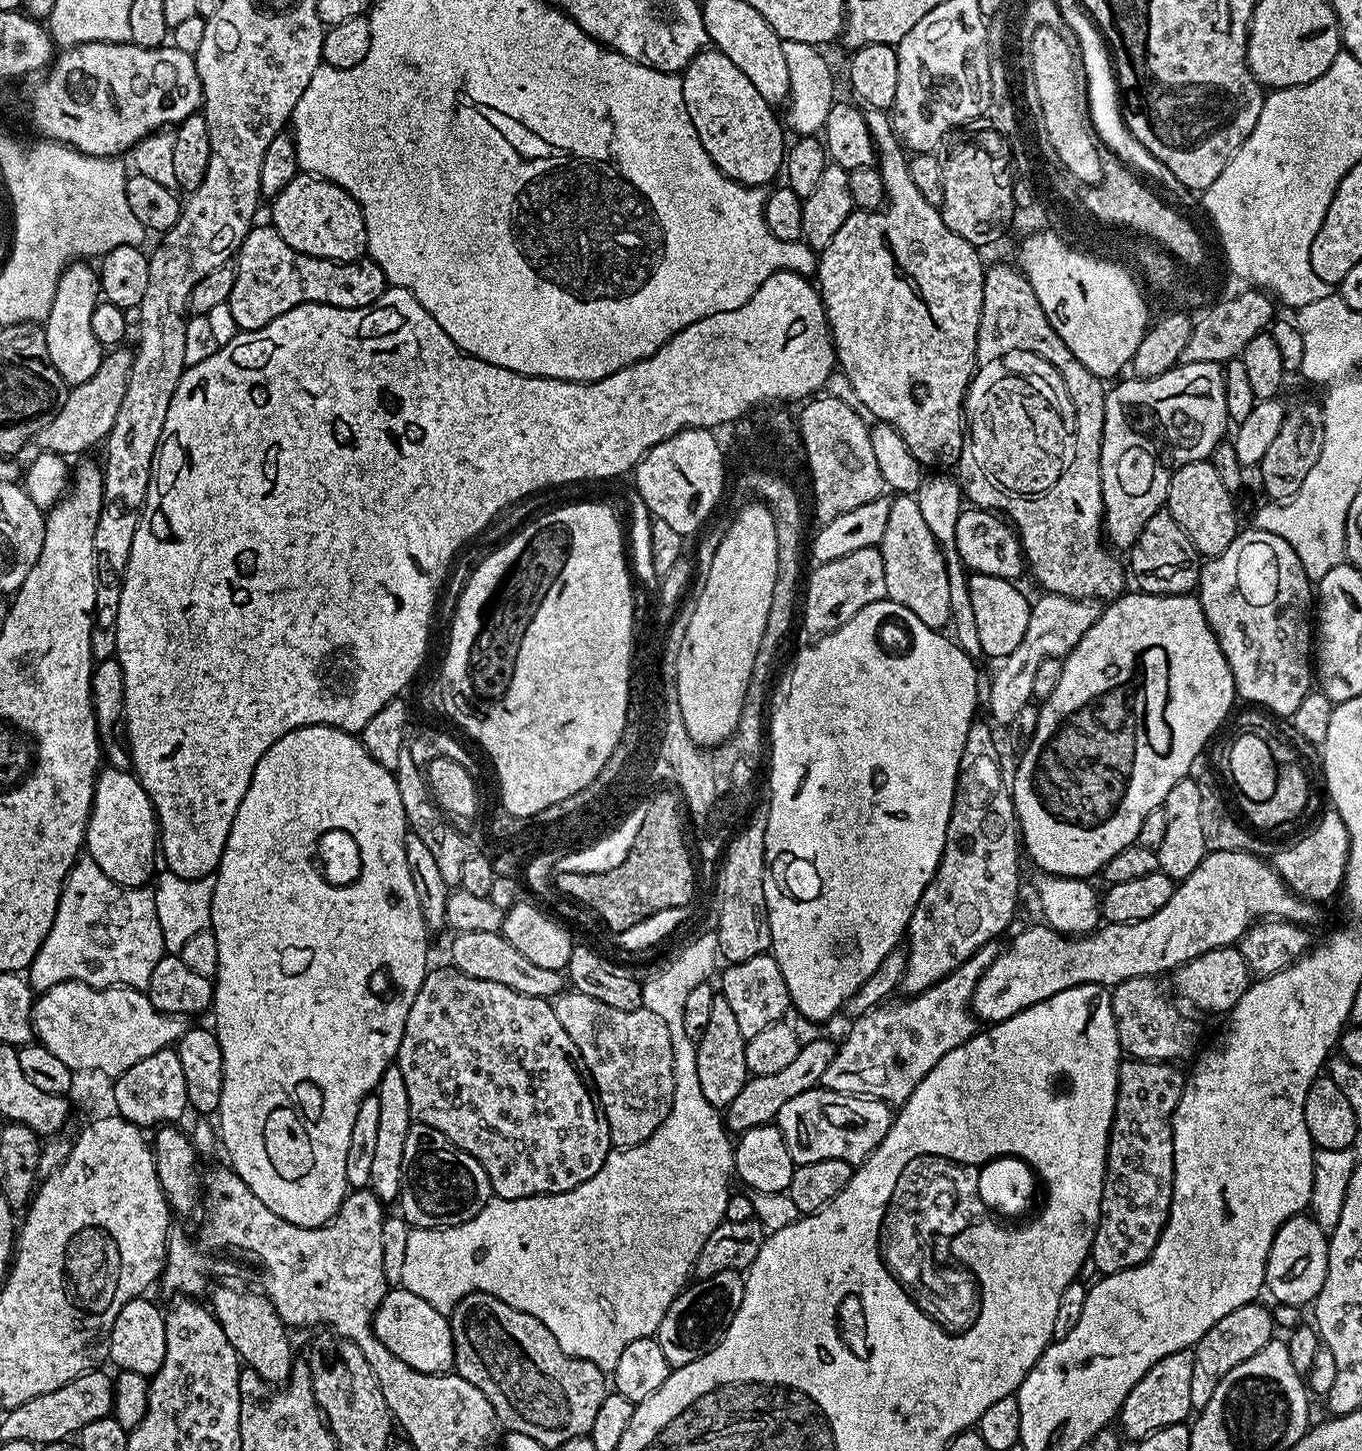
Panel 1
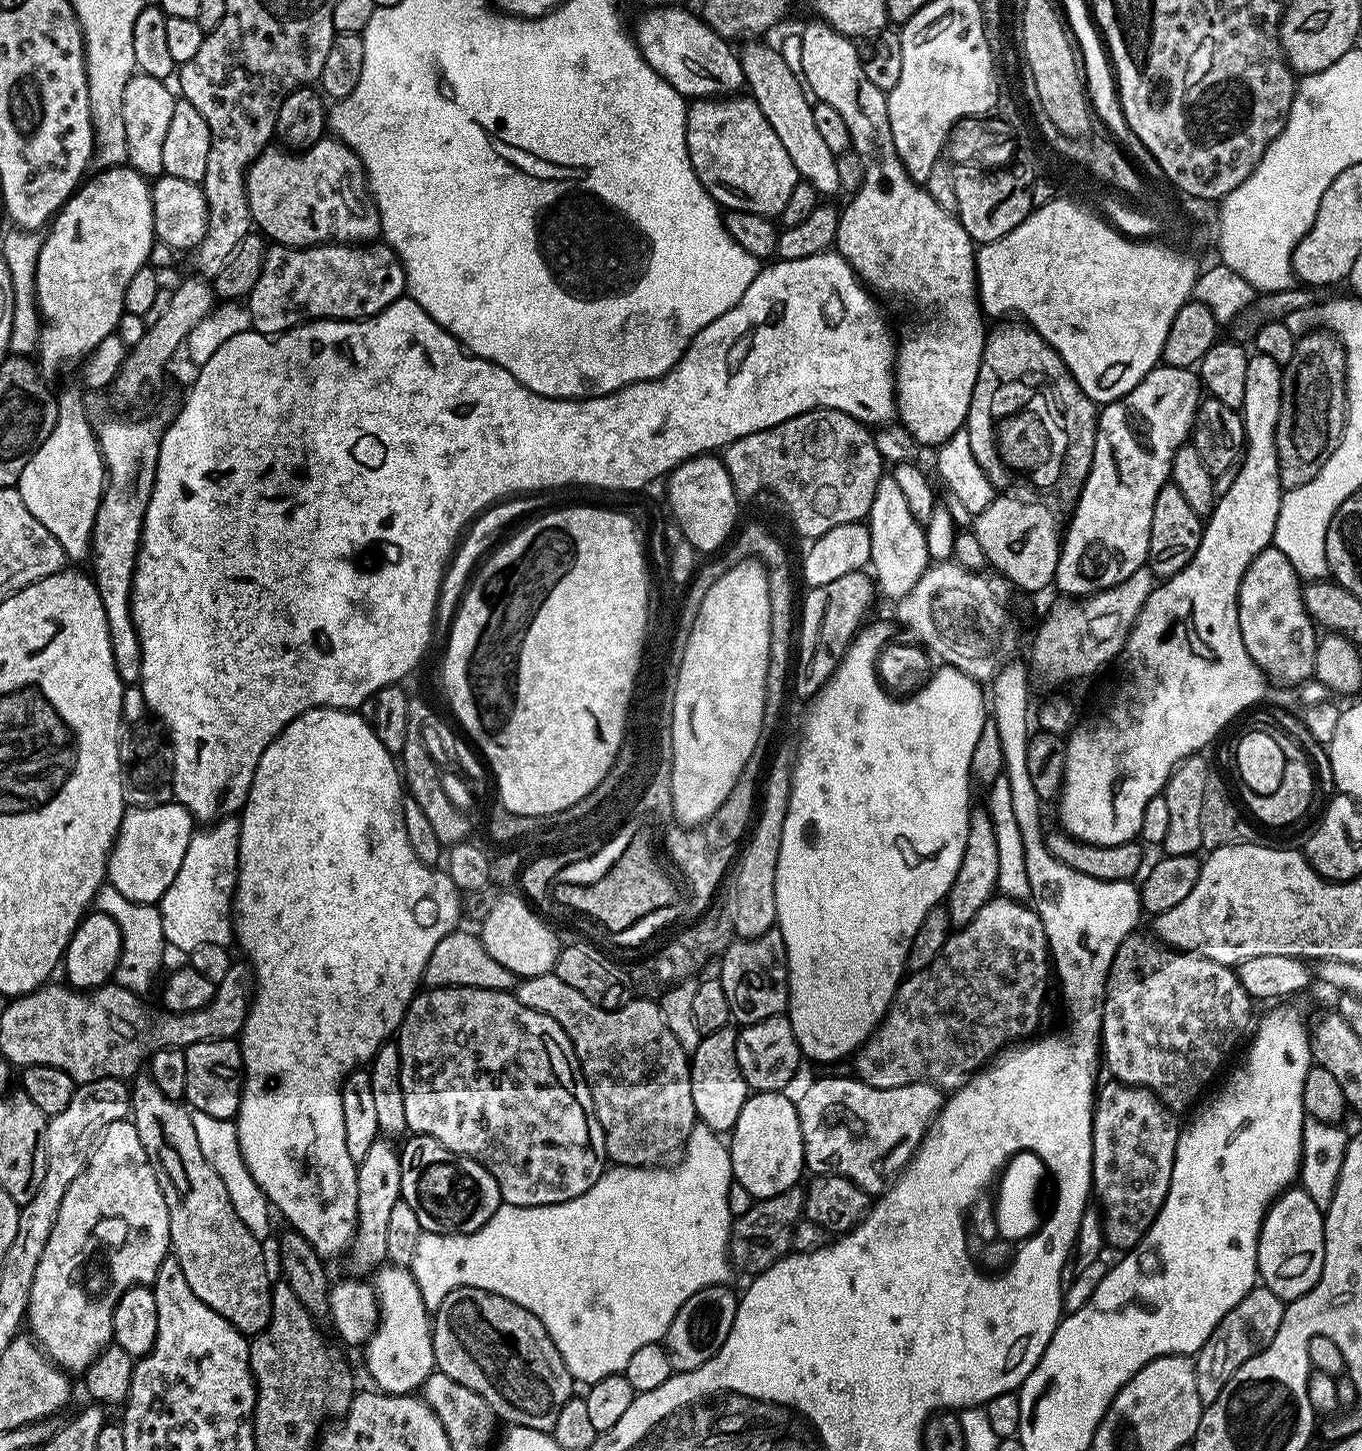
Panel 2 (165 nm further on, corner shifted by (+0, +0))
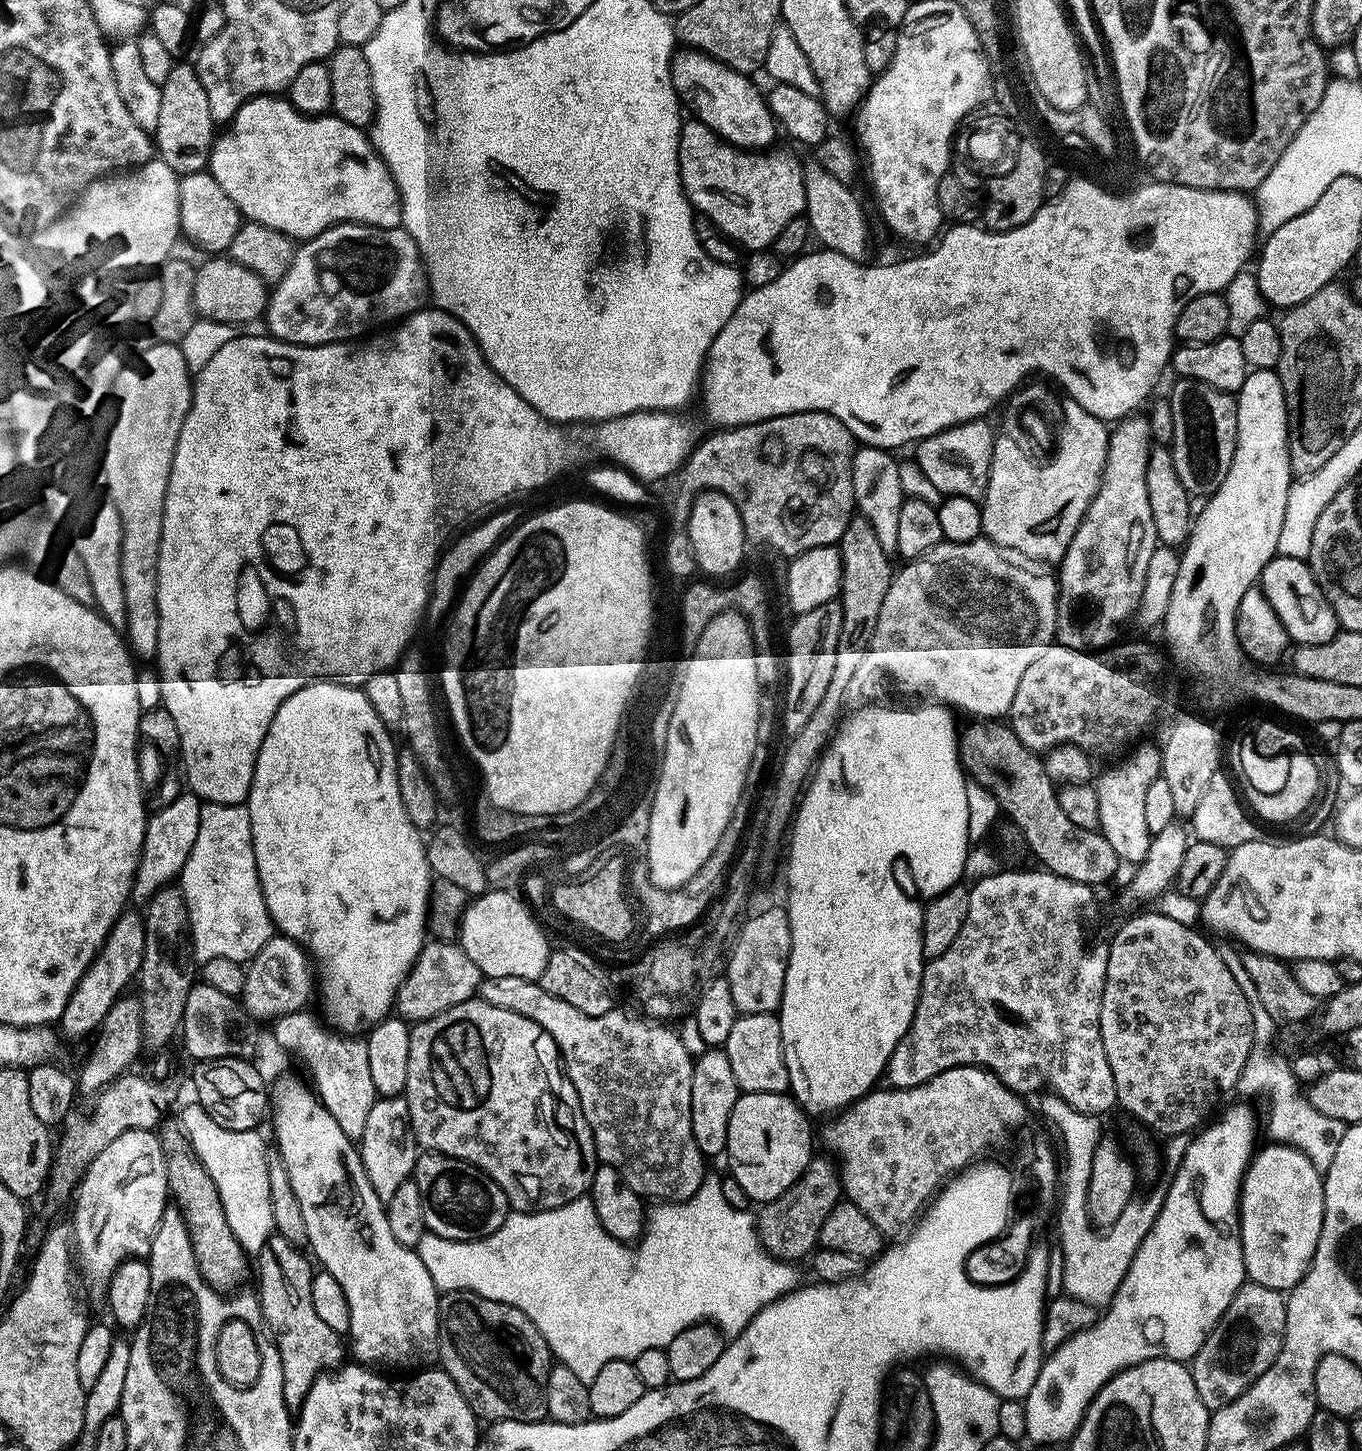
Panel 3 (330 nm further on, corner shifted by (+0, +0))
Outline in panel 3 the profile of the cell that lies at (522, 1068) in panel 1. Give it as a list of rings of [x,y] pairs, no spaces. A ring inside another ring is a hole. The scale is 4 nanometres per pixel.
[[[473,998],[462,1002],[458,1006],[450,1006],[442,1014],[429,1020],[418,1020],[411,1025],[410,1034],[410,1063],[406,1069],[406,1086],[403,1098],[410,1106],[410,1124],[412,1135],[421,1149],[429,1152],[441,1152],[444,1156],[453,1156],[482,1169],[506,1194],[509,1205],[517,1212],[545,1212],[558,1206],[566,1206],[580,1196],[588,1196],[594,1174],[598,1167],[596,1147],[590,1126],[582,1114],[582,1106],[578,1102],[578,1094],[570,1082],[567,1072],[562,1067],[560,1047],[530,1018],[522,1014],[514,1014],[514,1010],[506,1010],[502,1006],[494,1006],[490,1002]]]

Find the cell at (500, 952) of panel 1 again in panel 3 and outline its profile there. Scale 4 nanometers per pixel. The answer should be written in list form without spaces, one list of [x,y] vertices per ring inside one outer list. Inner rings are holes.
[[[429,939],[420,949],[416,965],[408,971],[408,977],[396,991],[395,1015],[408,1022],[434,1018],[450,1010],[450,1006],[473,999],[479,993],[481,979],[478,966],[470,962],[459,943]]]

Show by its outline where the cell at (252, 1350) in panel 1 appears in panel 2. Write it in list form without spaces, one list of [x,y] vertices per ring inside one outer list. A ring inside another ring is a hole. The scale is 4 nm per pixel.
[[[151,1074],[137,1075],[131,1081],[130,1091],[130,1119],[138,1130],[146,1158],[150,1158],[154,1178],[158,1178],[158,1186],[162,1190],[162,1198],[166,1198],[166,1210],[170,1218],[171,1255],[178,1258],[178,1266],[182,1266],[182,1274],[186,1274],[190,1290],[194,1290],[194,1294],[198,1294],[198,1298],[202,1298],[210,1310],[222,1314],[222,1318],[226,1318],[226,1322],[230,1322],[239,1332],[260,1332],[270,1322],[274,1283],[273,1277],[268,1277],[268,1264],[264,1261],[265,1245],[238,1218],[225,1183],[202,1154],[191,1122],[192,1112],[181,1101],[166,1098],[166,1094],[158,1090],[158,1082],[154,1082]]]

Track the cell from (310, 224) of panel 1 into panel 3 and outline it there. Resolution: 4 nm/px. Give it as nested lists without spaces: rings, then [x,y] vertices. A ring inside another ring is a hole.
[[[280,94],[270,96],[255,96],[252,100],[246,101],[243,106],[234,114],[232,120],[227,121],[224,133],[217,135],[212,141],[212,152],[208,155],[207,171],[211,172],[214,182],[226,190],[230,202],[240,211],[245,221],[262,226],[270,226],[270,230],[278,230],[282,234],[291,236],[293,241],[303,242],[312,240],[326,229],[332,228],[335,224],[373,224],[376,228],[399,228],[400,219],[400,191],[386,166],[386,162],[380,157],[379,152],[372,146],[372,141],[361,129],[350,126],[350,122],[342,122],[334,114],[321,114],[319,116],[306,116],[297,110],[287,98]]]

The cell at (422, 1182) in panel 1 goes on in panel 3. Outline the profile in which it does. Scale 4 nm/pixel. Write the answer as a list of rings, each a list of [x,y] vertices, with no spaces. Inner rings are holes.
[[[421,1151],[416,1158],[414,1179],[418,1186],[418,1194],[422,1194],[422,1218],[425,1229],[433,1236],[441,1236],[447,1240],[481,1240],[484,1236],[494,1234],[498,1226],[507,1218],[510,1205],[502,1186],[494,1182],[480,1168],[466,1163],[453,1156],[444,1156],[441,1152]]]

